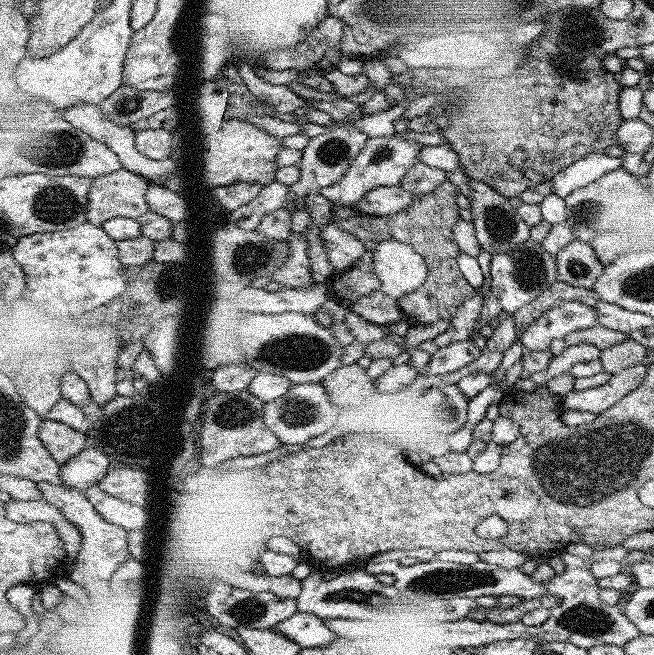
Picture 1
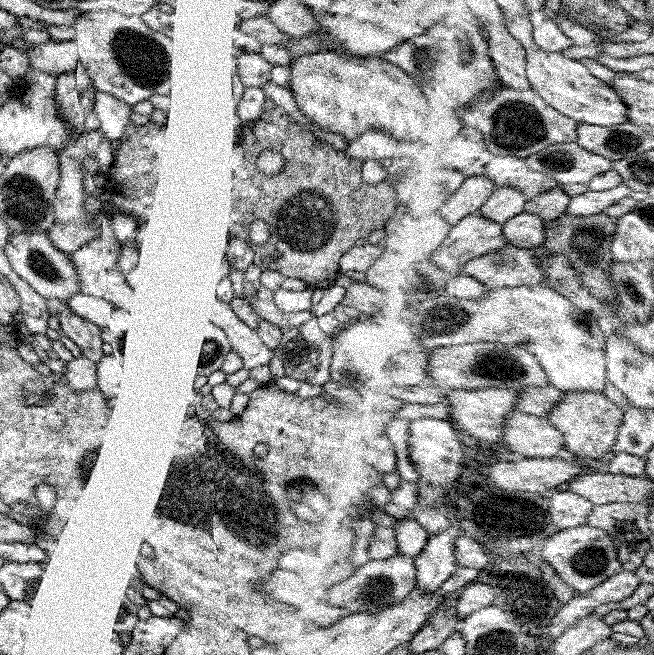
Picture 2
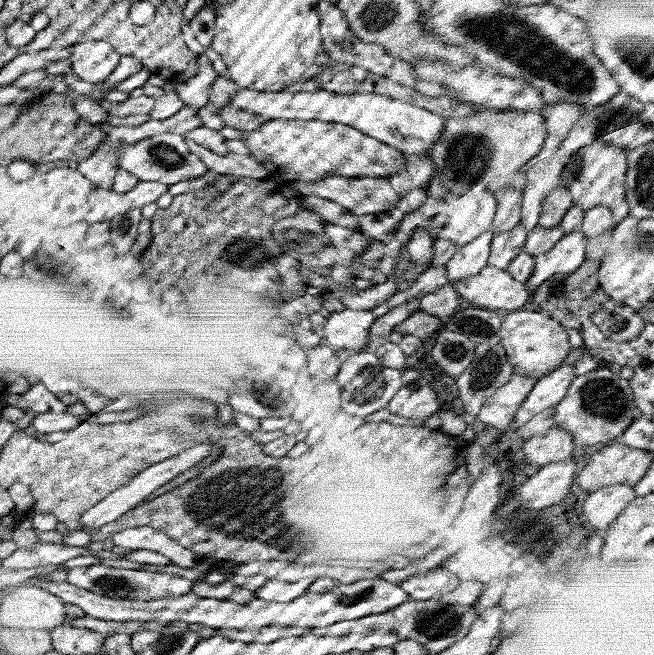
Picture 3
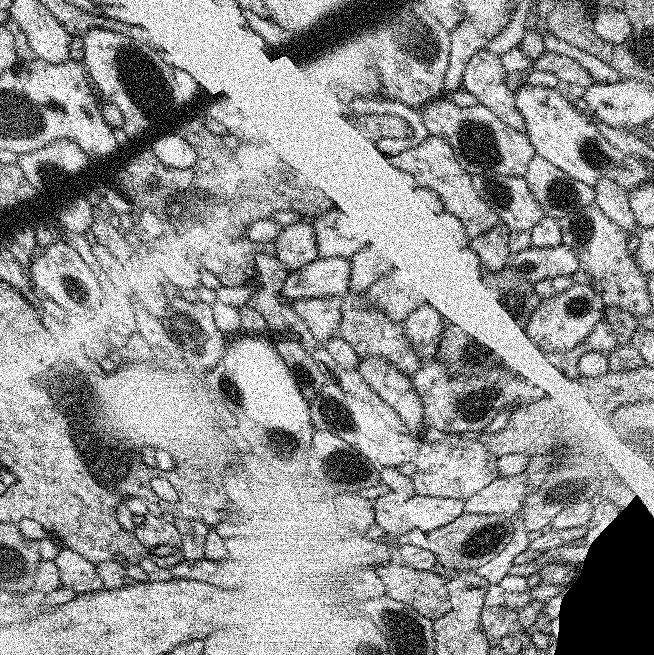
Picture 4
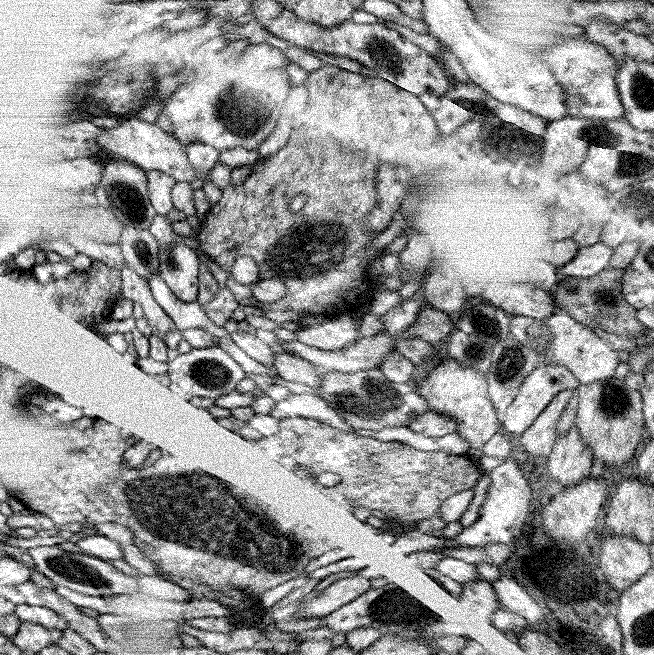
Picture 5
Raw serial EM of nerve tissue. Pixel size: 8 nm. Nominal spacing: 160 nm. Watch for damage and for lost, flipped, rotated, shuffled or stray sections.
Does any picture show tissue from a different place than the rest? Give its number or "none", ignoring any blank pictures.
none

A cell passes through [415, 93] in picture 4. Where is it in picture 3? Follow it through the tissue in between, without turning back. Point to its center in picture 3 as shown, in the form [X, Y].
[408, 128]

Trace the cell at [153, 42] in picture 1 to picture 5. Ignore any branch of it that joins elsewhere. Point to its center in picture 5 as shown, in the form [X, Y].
[589, 74]

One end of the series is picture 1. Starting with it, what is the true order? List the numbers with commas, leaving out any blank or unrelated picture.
1, 3, 5, 2, 4

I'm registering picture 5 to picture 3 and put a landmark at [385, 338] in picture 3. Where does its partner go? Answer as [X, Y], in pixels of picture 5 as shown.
[396, 357]

